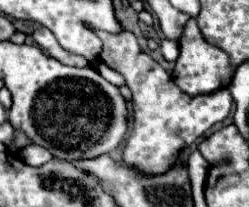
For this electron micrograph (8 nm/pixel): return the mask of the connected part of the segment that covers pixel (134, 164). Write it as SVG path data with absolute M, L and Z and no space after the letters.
M99 32L99 38L103 42L99 60L109 68L117 70L125 78L127 88L131 90L133 130L125 140L123 162L143 176L161 176L171 168L183 164L177 158L179 152L191 146L215 122L221 122L228 116L233 104L231 93L227 88L222 88L209 94L187 96L173 82L173 78L149 54L139 48L133 32Z

